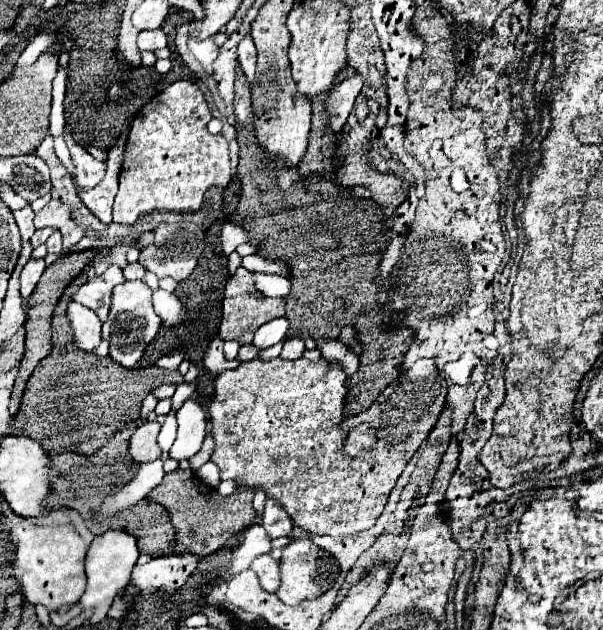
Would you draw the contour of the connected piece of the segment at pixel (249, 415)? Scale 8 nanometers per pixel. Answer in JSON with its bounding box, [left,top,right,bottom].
[209,357,413,539]

